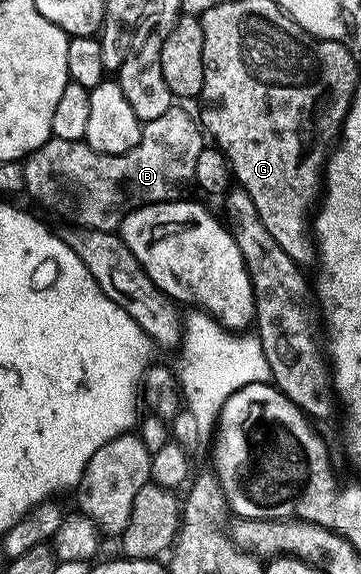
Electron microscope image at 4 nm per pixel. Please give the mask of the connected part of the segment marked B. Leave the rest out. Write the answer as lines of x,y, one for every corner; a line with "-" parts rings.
171,105
164,117
156,117
151,123
142,124
140,141
128,153
123,155
105,155
96,153
85,141
47,138
46,142
29,152
24,163
27,192
31,191
40,199
54,203
58,195
74,210
74,215
83,227
114,231
121,224
127,211
142,207
146,203
164,203
173,201
183,194
186,186
194,183
196,157
200,157
204,146
204,132
199,120
185,111
185,106

